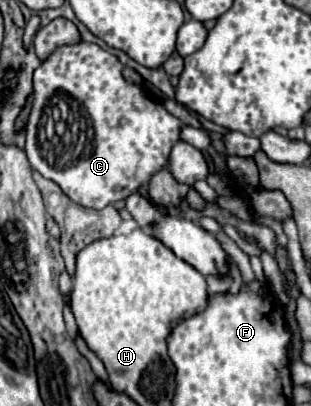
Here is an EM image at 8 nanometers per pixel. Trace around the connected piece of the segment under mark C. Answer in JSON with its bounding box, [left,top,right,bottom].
[26,42,180,210]

